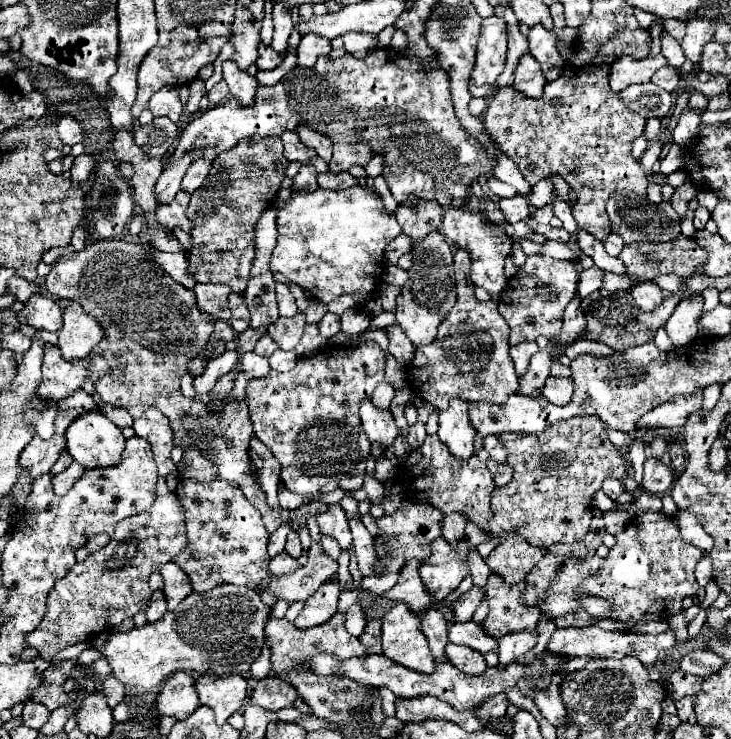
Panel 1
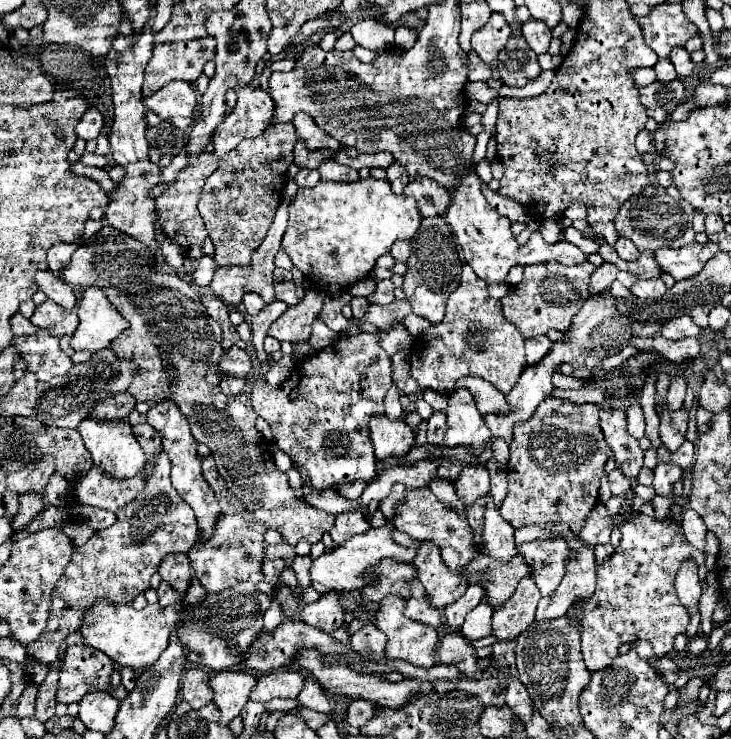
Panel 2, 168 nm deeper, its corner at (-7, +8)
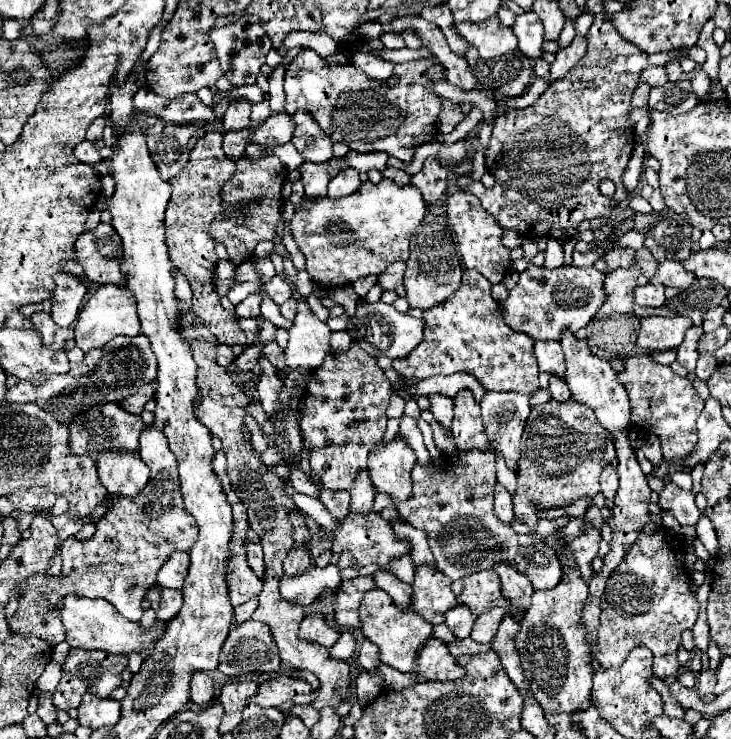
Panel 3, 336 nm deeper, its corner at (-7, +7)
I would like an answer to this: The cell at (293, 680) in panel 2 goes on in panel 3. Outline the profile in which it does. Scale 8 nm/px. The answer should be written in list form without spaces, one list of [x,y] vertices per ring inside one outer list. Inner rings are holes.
[[[282,674],[278,678],[262,682],[258,686],[256,696],[252,696],[250,702],[258,704],[262,708],[270,708],[270,706],[282,706],[284,702],[290,702],[294,696],[310,694],[310,692],[312,692],[312,688],[306,680]]]

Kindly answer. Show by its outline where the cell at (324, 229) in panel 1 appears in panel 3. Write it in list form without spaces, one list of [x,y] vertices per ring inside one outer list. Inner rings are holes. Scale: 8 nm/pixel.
[[[384,178],[378,184],[362,182],[360,190],[350,196],[302,200],[296,208],[290,230],[300,252],[306,256],[306,272],[310,278],[332,290],[352,284],[362,276],[378,276],[396,260],[408,260],[408,244],[416,226],[426,214],[426,204],[414,186],[396,186]]]

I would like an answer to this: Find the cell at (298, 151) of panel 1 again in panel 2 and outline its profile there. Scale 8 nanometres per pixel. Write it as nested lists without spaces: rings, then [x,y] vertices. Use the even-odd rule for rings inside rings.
[[[296,143],[296,149],[294,149],[294,163],[298,167],[306,167],[306,169],[318,169],[318,165],[324,161],[324,159],[334,159],[334,153],[332,151],[308,151],[304,147],[304,143]]]

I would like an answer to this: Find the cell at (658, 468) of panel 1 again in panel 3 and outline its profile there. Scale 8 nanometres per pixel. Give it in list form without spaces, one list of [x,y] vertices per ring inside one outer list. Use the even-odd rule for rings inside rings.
[[[666,482],[664,490],[660,492],[660,508],[666,508],[672,512],[672,516],[682,526],[694,526],[700,518],[700,512],[694,504],[694,494],[678,488],[674,482]]]

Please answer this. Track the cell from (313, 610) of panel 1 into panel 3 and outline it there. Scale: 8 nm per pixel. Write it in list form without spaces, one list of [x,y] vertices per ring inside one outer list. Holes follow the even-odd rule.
[[[308,614],[308,616],[304,616],[304,620],[300,624],[298,636],[306,642],[316,642],[316,644],[330,648],[340,638],[340,632],[330,628],[322,614]]]

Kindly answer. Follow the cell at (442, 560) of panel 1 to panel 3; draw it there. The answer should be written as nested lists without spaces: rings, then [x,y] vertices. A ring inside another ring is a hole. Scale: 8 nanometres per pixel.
[[[432,564],[416,566],[414,584],[412,584],[414,612],[418,612],[430,624],[442,624],[444,612],[458,604],[454,592],[450,590],[450,584],[452,580],[440,574],[436,566]]]

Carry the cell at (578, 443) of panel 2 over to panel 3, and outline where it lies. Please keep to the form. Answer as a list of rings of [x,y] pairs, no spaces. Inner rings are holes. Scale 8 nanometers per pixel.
[[[570,398],[534,406],[522,434],[522,458],[516,470],[518,486],[512,494],[514,520],[534,528],[540,512],[572,506],[580,498],[596,496],[600,492],[600,472],[612,464],[614,456],[612,434],[600,428],[594,412],[586,404]]]

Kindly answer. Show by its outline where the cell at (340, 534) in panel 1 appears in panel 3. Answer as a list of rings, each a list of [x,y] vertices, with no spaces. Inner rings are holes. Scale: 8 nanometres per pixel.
[[[370,512],[370,514],[364,514],[364,516],[350,516],[342,522],[340,528],[336,528],[334,532],[334,546],[332,546],[332,552],[352,552],[354,560],[358,566],[366,566],[366,564],[380,564],[380,566],[386,566],[388,560],[400,556],[400,554],[408,554],[410,546],[406,540],[398,540],[392,532],[392,526],[390,522],[382,520],[380,514],[376,512]]]

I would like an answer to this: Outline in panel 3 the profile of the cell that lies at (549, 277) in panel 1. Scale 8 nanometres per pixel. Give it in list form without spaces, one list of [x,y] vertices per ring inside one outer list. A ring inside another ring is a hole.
[[[530,264],[502,304],[504,322],[510,328],[528,334],[532,340],[560,340],[564,332],[574,334],[592,320],[604,302],[602,286],[604,274],[594,266],[574,268],[564,264],[558,268],[546,268]]]

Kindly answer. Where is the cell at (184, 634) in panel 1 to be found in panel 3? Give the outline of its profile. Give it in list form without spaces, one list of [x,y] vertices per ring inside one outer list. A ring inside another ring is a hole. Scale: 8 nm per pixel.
[[[66,596],[64,606],[60,610],[60,618],[66,630],[66,642],[72,648],[82,650],[104,650],[110,654],[144,654],[146,650],[154,648],[160,638],[166,632],[166,624],[154,624],[148,630],[142,628],[138,622],[130,622],[116,608],[106,600],[90,600],[90,598],[78,598],[78,596]]]

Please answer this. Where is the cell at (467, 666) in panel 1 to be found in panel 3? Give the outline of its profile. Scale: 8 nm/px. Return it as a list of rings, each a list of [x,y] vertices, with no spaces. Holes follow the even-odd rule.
[[[432,638],[420,650],[418,658],[418,682],[426,680],[460,680],[464,678],[466,670],[456,662],[456,658],[448,652],[448,644],[444,640]]]

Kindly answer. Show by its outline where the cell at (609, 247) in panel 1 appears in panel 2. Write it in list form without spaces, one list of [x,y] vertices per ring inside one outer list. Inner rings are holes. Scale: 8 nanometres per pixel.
[[[620,237],[620,239],[614,243],[614,249],[616,249],[618,257],[624,259],[624,261],[636,261],[636,259],[640,257],[640,251],[636,249],[636,245],[634,245],[630,239],[622,239],[622,237]]]

